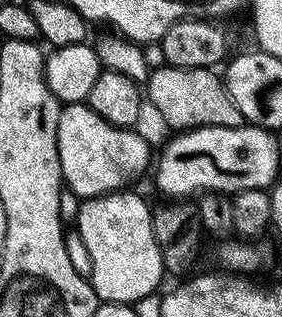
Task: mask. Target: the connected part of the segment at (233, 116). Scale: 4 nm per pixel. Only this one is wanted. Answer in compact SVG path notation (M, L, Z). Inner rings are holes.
M166 65L161 70L150 73L147 98L148 101L149 98L153 101L153 106L161 113L163 121L171 121L173 114L181 118L176 128L181 132L188 132L202 126L239 128L243 124L239 108L235 108L229 95L229 87L225 85L222 75L213 70L184 70Z

